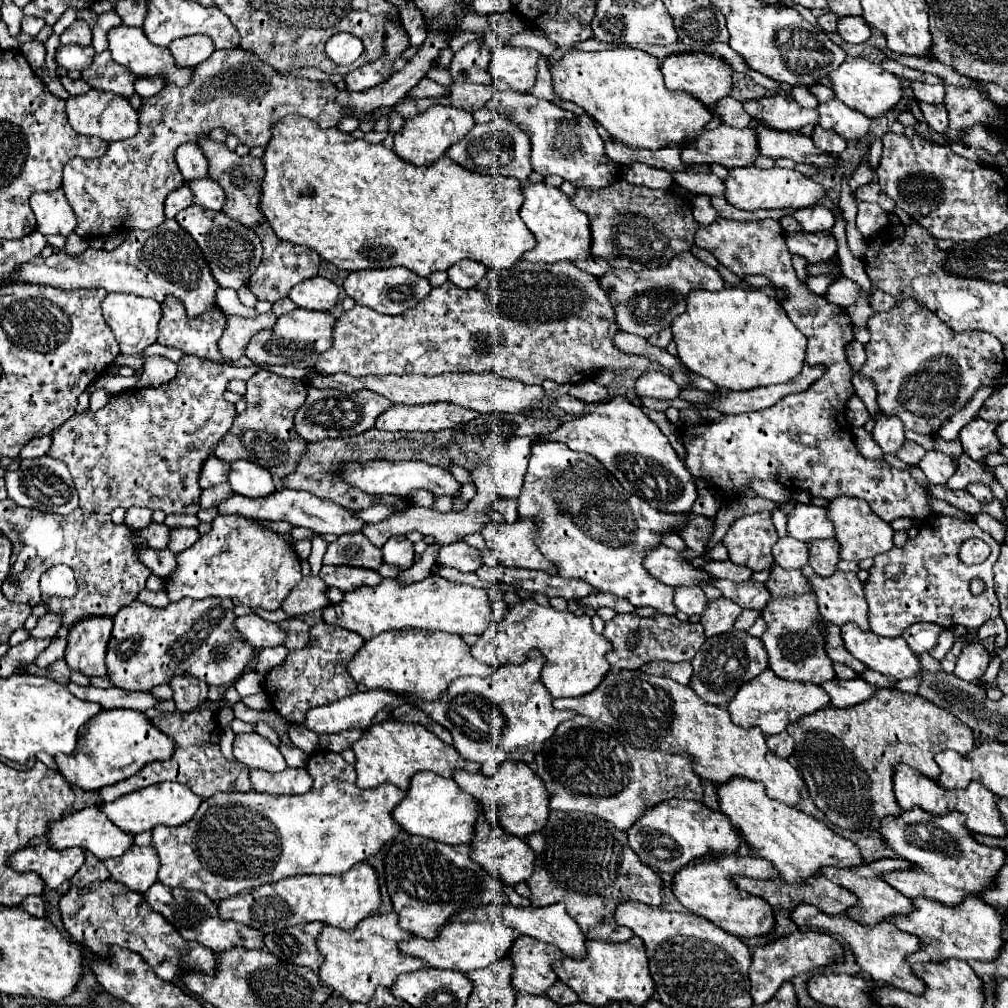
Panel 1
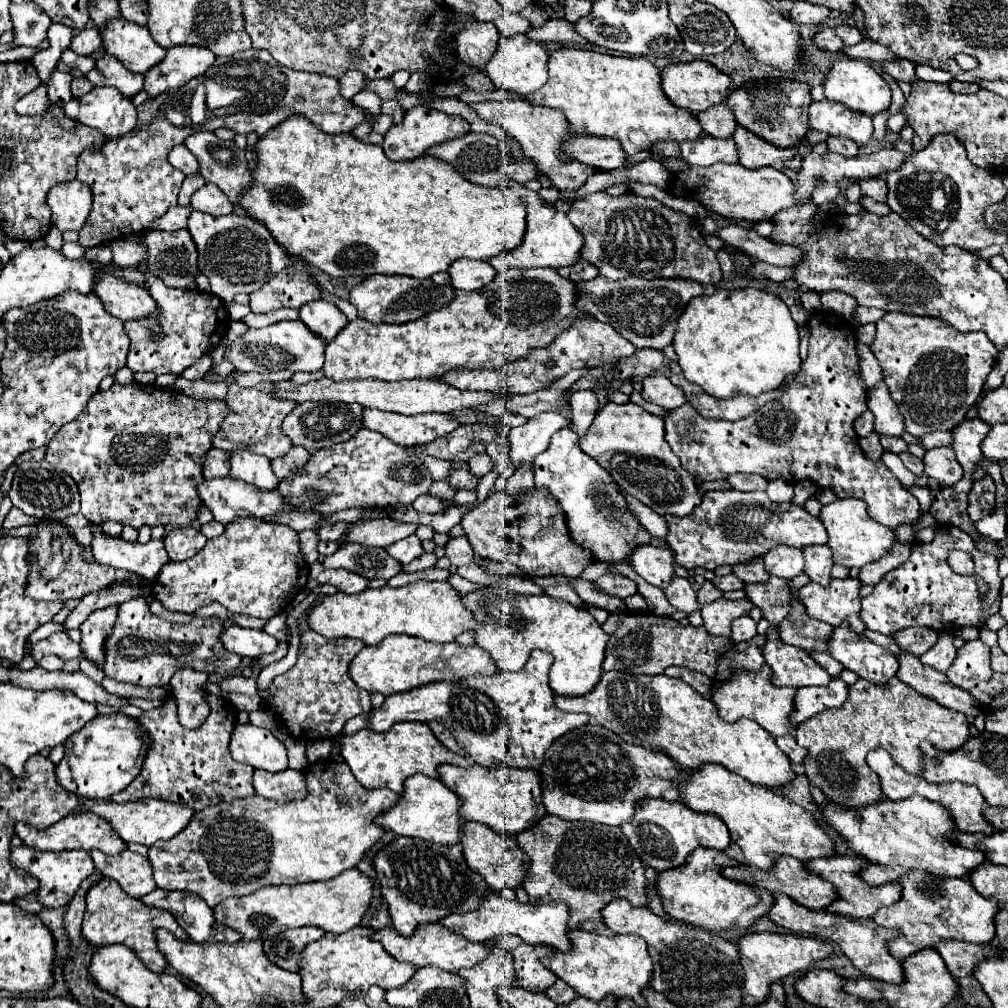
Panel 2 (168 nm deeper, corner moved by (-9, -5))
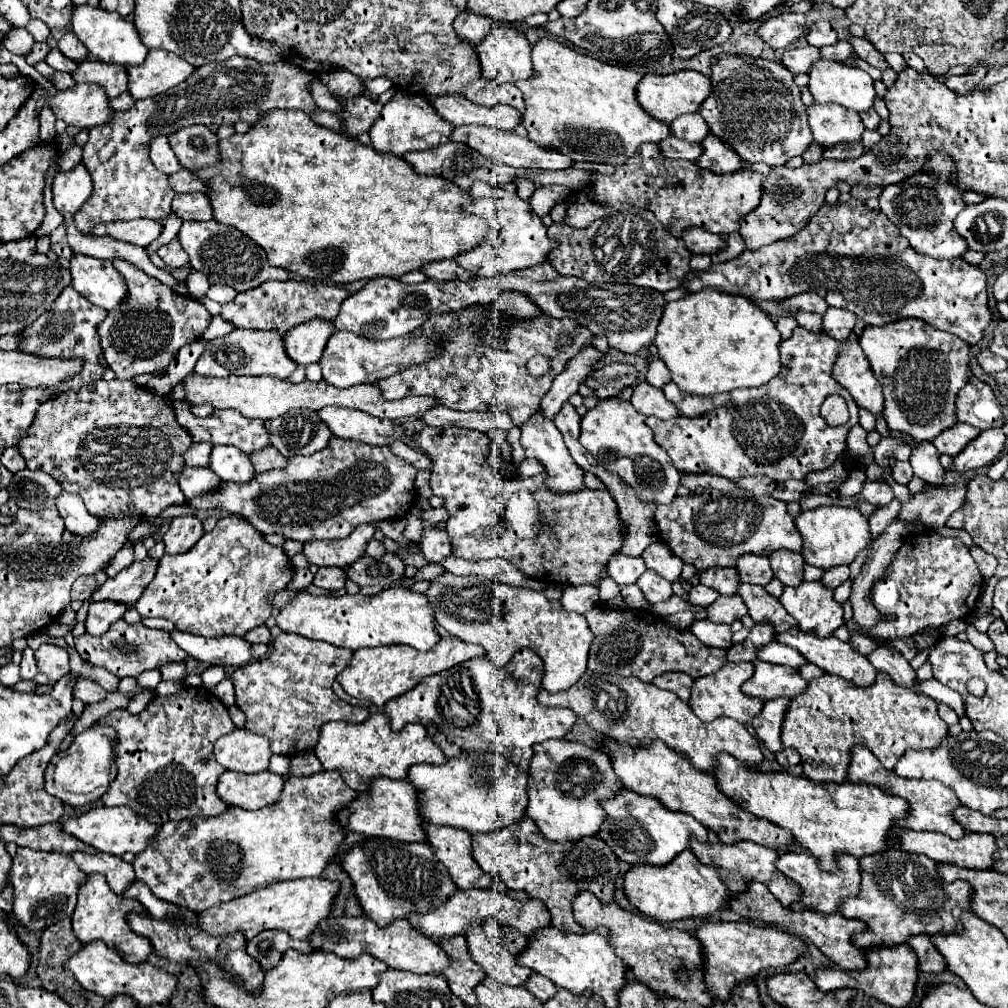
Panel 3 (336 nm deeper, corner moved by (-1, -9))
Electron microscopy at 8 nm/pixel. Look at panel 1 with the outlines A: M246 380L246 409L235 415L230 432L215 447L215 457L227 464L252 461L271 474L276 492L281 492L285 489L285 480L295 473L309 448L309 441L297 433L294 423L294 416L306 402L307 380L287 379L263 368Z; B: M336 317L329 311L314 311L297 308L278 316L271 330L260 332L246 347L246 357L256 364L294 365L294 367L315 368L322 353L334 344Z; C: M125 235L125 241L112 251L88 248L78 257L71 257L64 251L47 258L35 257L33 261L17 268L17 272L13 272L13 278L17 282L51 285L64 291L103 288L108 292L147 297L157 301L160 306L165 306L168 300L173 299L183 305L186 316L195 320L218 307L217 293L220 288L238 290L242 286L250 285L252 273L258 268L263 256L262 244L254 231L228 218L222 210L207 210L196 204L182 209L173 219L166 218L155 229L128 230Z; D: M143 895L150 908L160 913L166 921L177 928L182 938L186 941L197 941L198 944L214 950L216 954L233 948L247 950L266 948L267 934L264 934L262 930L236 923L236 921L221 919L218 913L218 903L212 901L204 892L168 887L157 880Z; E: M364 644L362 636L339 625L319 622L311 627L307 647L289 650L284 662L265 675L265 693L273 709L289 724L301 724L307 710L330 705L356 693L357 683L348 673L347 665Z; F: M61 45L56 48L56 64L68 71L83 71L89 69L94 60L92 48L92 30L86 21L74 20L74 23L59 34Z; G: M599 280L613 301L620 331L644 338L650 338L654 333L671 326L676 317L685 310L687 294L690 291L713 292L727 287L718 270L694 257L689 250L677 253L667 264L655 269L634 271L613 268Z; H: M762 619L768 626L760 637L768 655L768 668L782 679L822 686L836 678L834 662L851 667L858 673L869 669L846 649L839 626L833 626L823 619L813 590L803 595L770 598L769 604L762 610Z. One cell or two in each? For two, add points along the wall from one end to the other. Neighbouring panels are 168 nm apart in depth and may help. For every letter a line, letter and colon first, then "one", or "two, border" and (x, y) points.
A: one
B: one
C: two, border (175, 218), (201, 250), (213, 278), (221, 287)
D: one
E: one
F: two, border (61, 44), (76, 44), (90, 45)
G: one
H: two, border (828, 623), (825, 626), (825, 650), (833, 662)

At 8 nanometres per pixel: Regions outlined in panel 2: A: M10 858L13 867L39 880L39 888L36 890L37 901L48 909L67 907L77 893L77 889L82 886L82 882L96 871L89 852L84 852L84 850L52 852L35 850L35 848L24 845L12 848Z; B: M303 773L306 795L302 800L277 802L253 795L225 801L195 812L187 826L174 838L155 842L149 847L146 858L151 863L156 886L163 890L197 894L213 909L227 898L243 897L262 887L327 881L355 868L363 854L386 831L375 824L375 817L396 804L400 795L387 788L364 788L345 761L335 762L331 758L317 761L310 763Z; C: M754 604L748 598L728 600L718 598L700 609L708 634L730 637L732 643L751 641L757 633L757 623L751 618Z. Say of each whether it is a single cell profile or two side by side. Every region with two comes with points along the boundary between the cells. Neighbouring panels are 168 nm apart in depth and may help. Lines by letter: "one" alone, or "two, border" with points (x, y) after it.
A: one
B: one
C: two, border (749, 615), (737, 617), (730, 624), (729, 635)

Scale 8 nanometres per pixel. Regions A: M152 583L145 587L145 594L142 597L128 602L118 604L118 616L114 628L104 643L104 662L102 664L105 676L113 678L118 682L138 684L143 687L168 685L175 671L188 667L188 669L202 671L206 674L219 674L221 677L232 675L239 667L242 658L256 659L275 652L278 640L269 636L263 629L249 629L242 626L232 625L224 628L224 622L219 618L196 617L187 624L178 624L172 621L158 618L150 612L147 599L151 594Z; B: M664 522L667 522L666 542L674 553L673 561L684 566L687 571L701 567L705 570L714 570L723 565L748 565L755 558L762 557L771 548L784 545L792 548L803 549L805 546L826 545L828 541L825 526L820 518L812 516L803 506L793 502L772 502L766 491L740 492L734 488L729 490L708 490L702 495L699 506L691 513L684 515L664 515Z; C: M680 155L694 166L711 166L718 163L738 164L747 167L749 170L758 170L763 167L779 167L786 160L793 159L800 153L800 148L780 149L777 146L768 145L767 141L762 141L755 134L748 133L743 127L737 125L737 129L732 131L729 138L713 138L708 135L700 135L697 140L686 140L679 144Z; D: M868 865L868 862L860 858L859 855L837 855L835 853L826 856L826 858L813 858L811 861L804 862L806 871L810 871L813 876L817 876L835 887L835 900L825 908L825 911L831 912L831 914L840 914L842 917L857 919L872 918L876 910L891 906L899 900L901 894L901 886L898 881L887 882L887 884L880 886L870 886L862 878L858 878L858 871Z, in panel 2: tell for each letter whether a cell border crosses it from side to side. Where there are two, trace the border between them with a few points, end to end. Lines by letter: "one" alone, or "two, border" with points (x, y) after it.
A: two, border (224, 628), (218, 636), (219, 643), (225, 649), (236, 653), (241, 658)
B: one
C: two, border (730, 137), (735, 144), (738, 162)
D: one

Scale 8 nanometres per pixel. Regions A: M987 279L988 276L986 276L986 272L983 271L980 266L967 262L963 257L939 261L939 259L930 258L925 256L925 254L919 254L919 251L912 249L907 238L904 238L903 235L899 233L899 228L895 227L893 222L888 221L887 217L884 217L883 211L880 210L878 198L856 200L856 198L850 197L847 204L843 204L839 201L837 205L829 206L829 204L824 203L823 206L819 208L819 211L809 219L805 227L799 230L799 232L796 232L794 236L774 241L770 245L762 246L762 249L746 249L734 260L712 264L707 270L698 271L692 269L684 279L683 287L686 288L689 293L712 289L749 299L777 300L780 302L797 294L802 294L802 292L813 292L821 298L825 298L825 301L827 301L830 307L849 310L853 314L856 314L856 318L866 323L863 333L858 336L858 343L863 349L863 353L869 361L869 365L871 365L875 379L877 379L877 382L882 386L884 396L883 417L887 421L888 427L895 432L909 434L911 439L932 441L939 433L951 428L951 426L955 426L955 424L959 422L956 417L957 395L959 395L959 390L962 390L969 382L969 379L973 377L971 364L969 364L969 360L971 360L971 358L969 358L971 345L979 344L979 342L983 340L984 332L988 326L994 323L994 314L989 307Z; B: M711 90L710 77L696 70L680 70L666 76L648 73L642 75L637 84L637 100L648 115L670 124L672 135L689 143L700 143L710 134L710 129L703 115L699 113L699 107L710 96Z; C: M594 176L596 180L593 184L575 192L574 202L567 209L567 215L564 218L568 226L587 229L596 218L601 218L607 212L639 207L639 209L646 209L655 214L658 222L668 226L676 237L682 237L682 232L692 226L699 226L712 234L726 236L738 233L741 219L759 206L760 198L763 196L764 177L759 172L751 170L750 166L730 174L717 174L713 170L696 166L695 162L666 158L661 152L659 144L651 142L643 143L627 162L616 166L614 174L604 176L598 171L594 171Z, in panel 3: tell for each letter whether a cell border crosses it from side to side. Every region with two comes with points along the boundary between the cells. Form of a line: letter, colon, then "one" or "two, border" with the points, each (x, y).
A: two, border (866, 325), (884, 324), (909, 316), (918, 317), (942, 331), (960, 337), (970, 345)
B: two, border (698, 111), (679, 115), (671, 124)
C: one

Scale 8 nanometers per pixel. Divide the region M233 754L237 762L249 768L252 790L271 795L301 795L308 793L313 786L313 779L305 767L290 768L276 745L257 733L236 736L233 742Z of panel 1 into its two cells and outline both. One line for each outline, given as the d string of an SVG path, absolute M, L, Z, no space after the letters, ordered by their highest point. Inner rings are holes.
M257 733L236 736L233 749L237 762L243 763L249 770L281 773L288 767L280 748Z
M287 767L281 773L249 770L249 776L252 790L271 795L301 795L313 786L312 776L305 767Z

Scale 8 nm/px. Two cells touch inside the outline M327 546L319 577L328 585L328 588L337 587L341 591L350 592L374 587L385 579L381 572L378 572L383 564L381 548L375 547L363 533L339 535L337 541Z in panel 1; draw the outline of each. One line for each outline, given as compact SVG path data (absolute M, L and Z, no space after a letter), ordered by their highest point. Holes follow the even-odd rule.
M361 532L339 535L337 541L327 546L323 559L325 565L345 565L378 570L383 564L381 548L375 547Z
M325 564L320 569L319 577L328 585L328 588L337 587L344 592L374 587L385 579L378 570Z

